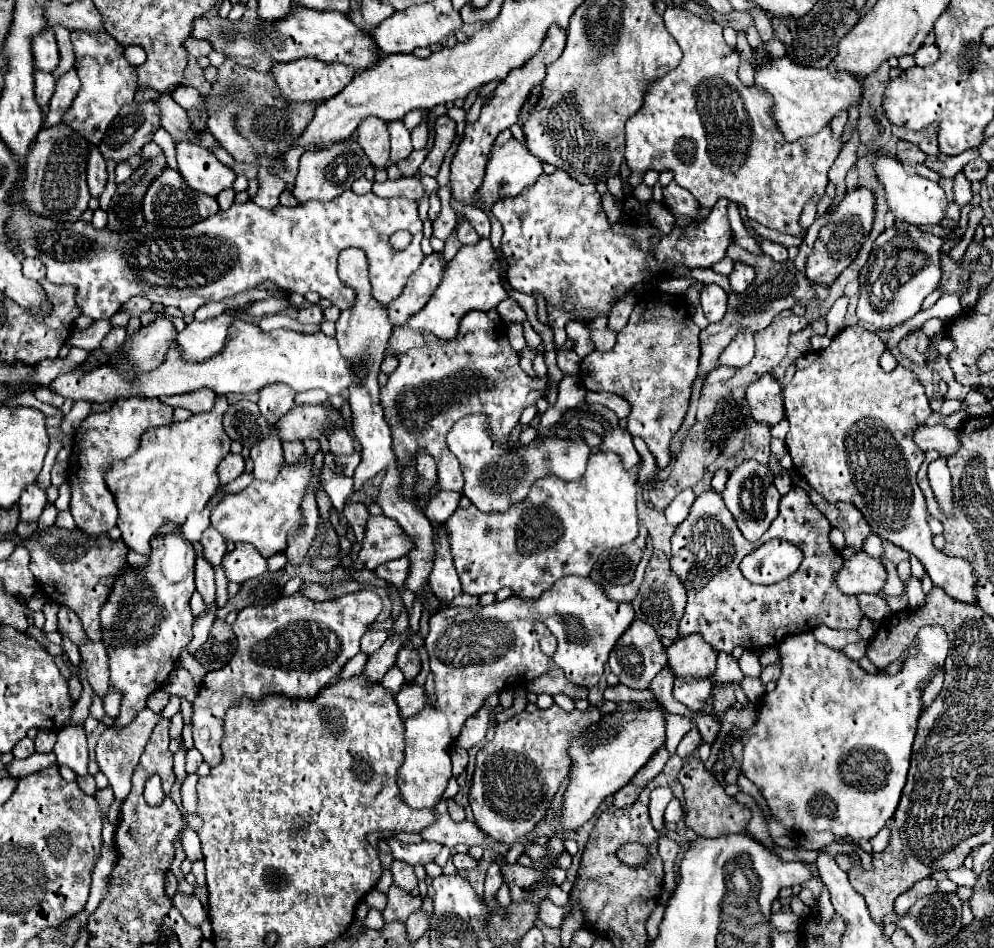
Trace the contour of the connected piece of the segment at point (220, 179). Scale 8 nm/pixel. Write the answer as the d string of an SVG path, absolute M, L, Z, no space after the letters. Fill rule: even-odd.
M179 142L177 164L187 184L193 190L209 196L217 196L219 192L231 188L231 184L235 182L235 172L229 166L221 164L211 150L199 144Z

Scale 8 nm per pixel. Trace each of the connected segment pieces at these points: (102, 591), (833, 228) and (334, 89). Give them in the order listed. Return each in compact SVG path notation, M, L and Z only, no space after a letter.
M51 526L39 530L29 538L21 538L17 532L9 534L9 540L25 546L31 552L31 572L49 600L71 608L83 624L89 640L101 640L99 610L105 604L113 580L127 568L127 546L123 540L113 540L107 534L89 536L81 530L65 530Z
M851 190L843 196L835 212L831 214L831 220L825 228L821 228L819 238L813 246L811 256L807 258L805 274L813 284L833 284L837 276L855 260L861 244L865 242L869 230L873 224L873 194L869 190Z
M301 58L301 60L293 60L293 62L285 62L285 64L275 64L273 66L273 78L277 82L277 86L281 88L281 94L287 100L293 102L323 102L333 98L335 94L339 94L355 76L355 68L353 66L345 66L339 62L321 62L317 58Z

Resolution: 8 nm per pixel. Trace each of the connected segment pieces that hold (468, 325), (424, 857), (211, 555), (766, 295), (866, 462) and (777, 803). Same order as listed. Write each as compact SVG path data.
M471 310L461 318L459 334L453 340L439 340L437 336L425 332L425 338L435 338L433 346L423 348L411 348L405 354L397 354L399 366L389 374L387 384L380 388L380 404L385 410L385 420L391 426L393 432L393 448L397 457L399 470L407 466L417 464L417 454L429 454L437 462L437 474L439 474L439 490L451 490L463 496L463 474L459 468L457 458L449 452L445 446L445 436L453 428L453 424L475 412L483 412L487 416L493 416L493 434L499 442L505 442L513 430L513 426L519 422L521 412L527 406L535 406L537 400L547 396L549 376L535 376L531 378L525 374L519 366L519 354L511 348L507 340L507 324L499 318L497 310L489 312L477 312Z
M395 838L387 840L389 848L391 848L391 854L395 860L403 860L411 866L415 864L427 864L427 862L433 862L437 858L437 854L441 852L441 846L431 846L431 842L419 842L419 844L403 844L403 842L397 842Z
M207 528L201 536L201 546L203 546L203 552L205 552L205 560L213 566L213 568L219 568L221 564L221 558L225 554L225 540L223 536L213 530L213 528Z
M731 244L726 255L734 261L747 262L749 266L753 266L757 272L757 278L755 278L753 286L749 286L749 290L745 290L741 294L735 294L735 292L729 294L729 308L727 308L727 314L723 316L723 320L713 322L705 330L701 330L701 336L699 336L701 338L701 360L699 360L699 376L697 376L701 382L705 382L709 372L719 368L719 356L733 342L733 338L739 334L739 330L759 332L759 330L767 328L771 324L771 320L777 314L781 314L783 310L789 310L797 302L807 306L813 300L811 282L805 278L805 274L801 274L793 266L793 262L789 262L789 260L787 262L775 262L767 254L751 254L737 244Z
M847 326L831 340L825 350L815 350L795 360L797 372L787 386L785 400L789 420L789 434L785 438L785 444L793 458L793 468L799 476L803 468L807 484L827 502L855 504L877 536L917 556L933 584L943 588L951 598L975 604L977 600L973 594L973 570L963 558L949 558L933 546L933 534L927 526L927 508L923 492L919 490L915 480L925 454L915 446L911 434L917 426L925 424L927 416L931 414L929 400L911 370L901 366L889 374L881 370L879 358L883 352L885 344L879 334L865 326Z
M923 626L917 634L919 644L917 644L917 656L911 656L905 660L903 670L897 674L869 674L865 672L855 660L847 658L843 652L833 650L821 642L815 640L813 632L801 632L801 634L793 634L793 638L787 638L785 642L781 642L779 652L781 652L781 676L777 680L777 688L773 692L767 692L761 698L761 710L759 710L759 720L743 734L743 742L745 742L745 750L743 750L743 774L761 790L761 794L765 796L771 812L775 814L775 818L779 822L783 822L787 828L795 830L797 834L807 834L807 832L821 832L821 830L829 830L833 832L837 838L843 836L851 836L853 840L859 842L869 842L885 824L887 820L891 820L891 816L897 810L899 798L901 798L901 790L905 786L905 778L907 778L907 770L909 770L909 760L911 760L911 746L913 746L913 738L915 738L915 730L917 730L917 720L921 716L921 690L919 690L919 682L927 678L929 672L937 670L939 664L945 662L947 652L949 652L949 640L947 634L941 626Z

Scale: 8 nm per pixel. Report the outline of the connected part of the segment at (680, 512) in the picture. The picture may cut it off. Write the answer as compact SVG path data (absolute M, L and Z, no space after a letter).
M691 488L683 490L681 494L677 494L675 500L665 508L665 518L667 518L667 522L669 522L671 526L679 526L679 524L687 518L689 508L691 508L693 502L695 502L695 494L693 494Z

